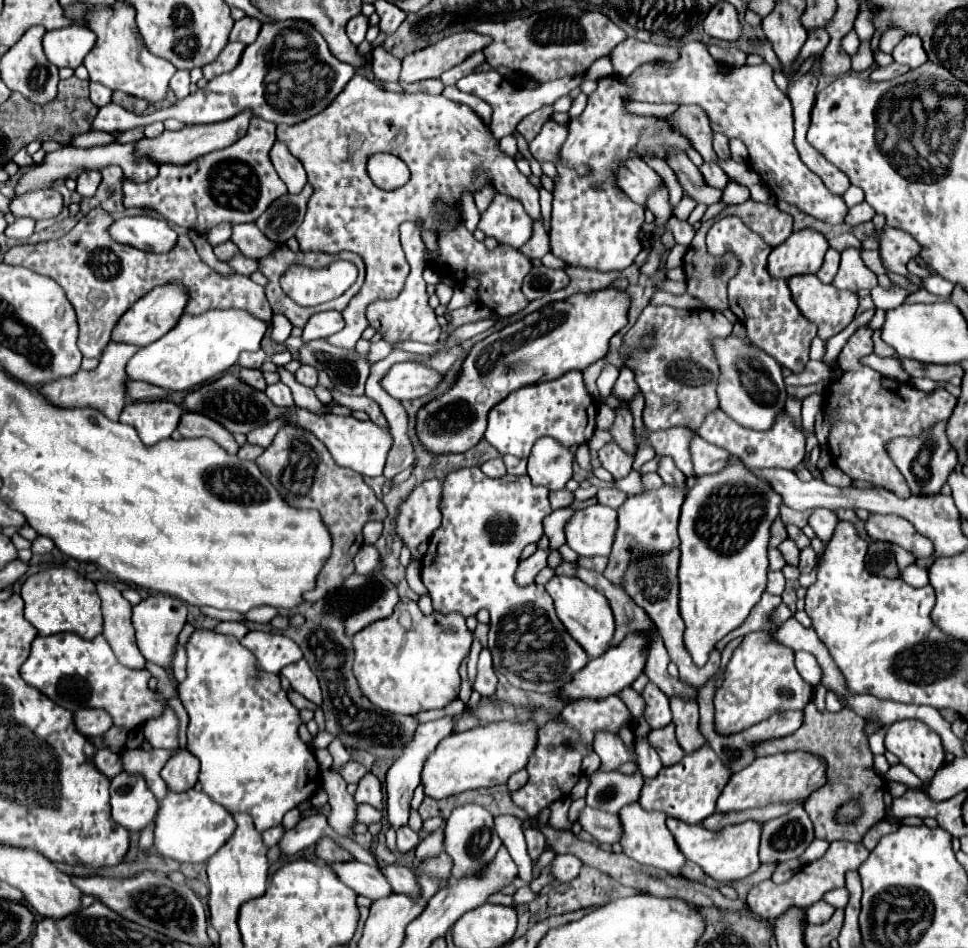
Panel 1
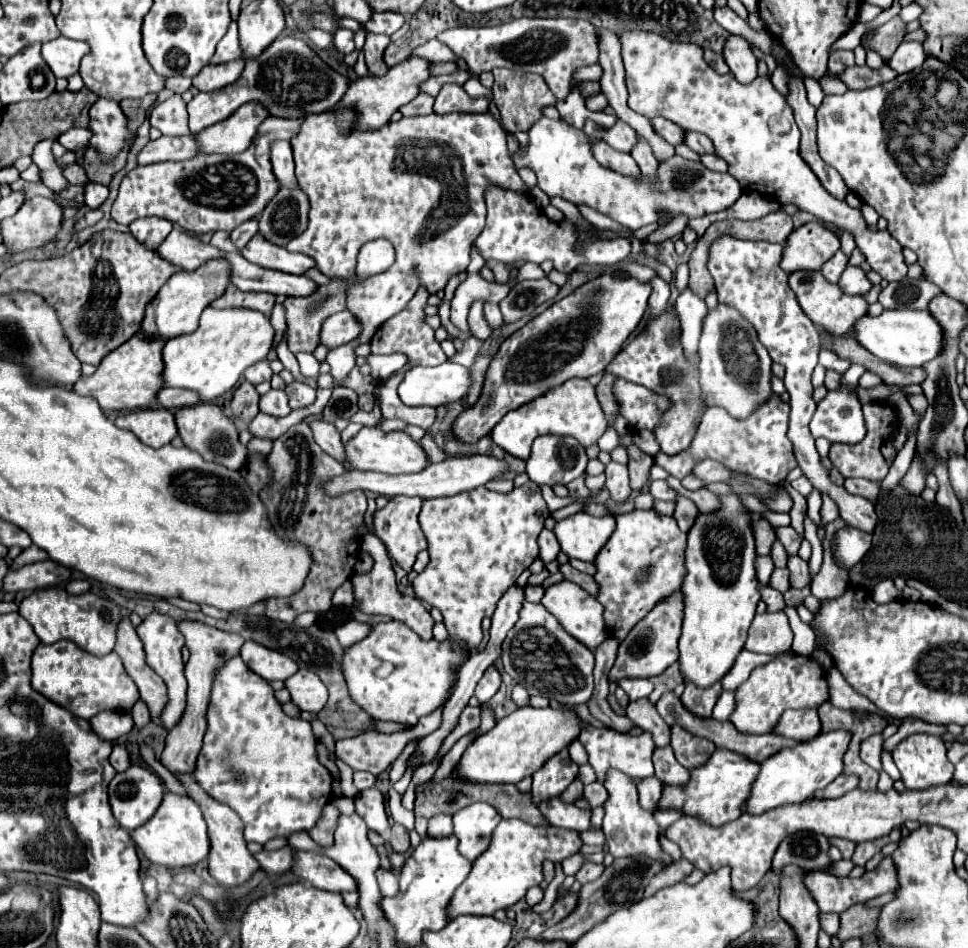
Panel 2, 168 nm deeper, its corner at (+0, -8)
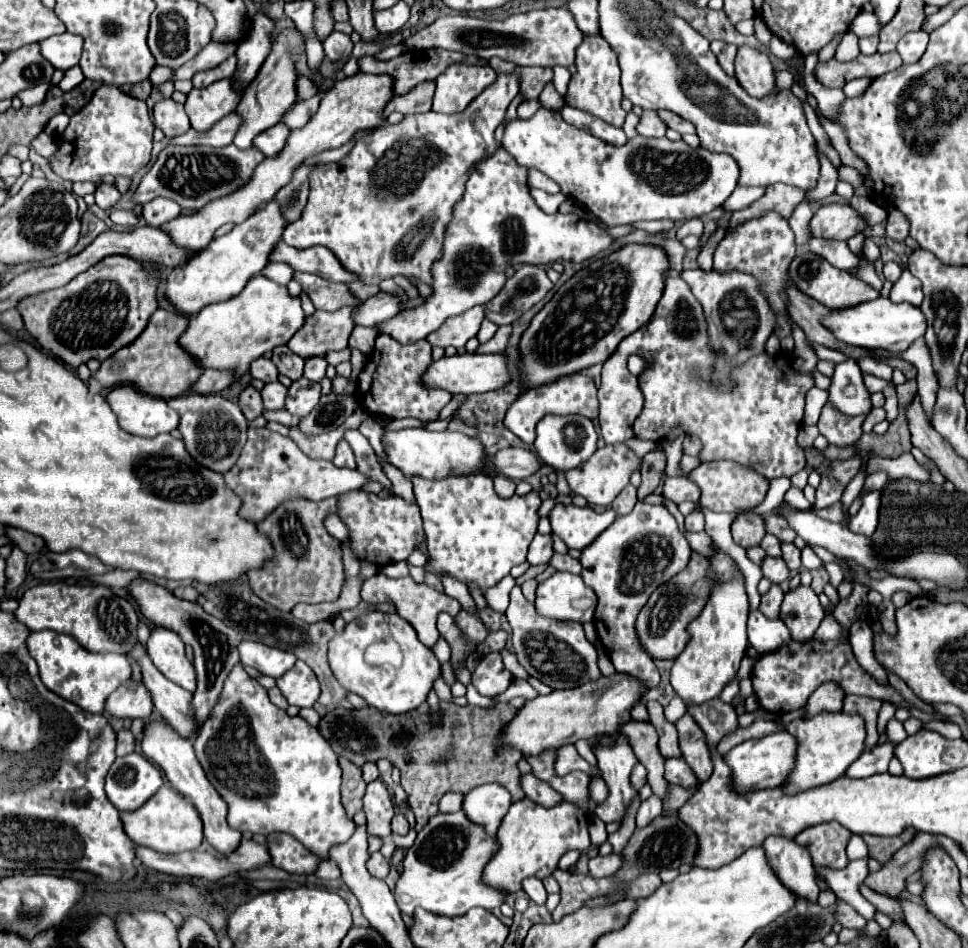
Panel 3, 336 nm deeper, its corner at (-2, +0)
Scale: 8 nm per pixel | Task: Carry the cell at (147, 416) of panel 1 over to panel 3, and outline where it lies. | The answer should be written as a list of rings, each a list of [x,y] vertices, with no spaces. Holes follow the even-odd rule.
[[[117,385],[107,393],[105,399],[107,399],[109,407],[113,409],[113,413],[117,415],[117,423],[121,425],[121,429],[125,429],[131,435],[155,437],[159,433],[169,433],[179,425],[179,415],[165,403],[165,399],[145,395],[143,391],[139,391],[133,385]]]

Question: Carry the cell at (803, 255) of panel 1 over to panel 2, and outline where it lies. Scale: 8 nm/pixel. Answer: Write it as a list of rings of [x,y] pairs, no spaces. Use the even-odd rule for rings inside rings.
[[[813,221],[795,229],[787,237],[781,267],[785,273],[821,271],[823,263],[829,261],[835,251],[839,251],[839,237],[821,223]]]

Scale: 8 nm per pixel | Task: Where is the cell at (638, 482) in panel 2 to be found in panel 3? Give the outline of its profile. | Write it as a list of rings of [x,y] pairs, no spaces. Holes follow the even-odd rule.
[[[655,449],[643,457],[643,469],[641,469],[643,481],[639,487],[639,499],[645,499],[659,487],[665,473],[665,465],[667,465],[667,457],[665,457],[665,451],[661,449]]]

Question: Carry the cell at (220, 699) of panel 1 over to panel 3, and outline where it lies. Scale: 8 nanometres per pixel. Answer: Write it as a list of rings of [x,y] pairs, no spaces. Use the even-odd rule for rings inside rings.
[[[235,665],[229,673],[225,687],[219,695],[217,705],[213,707],[207,721],[201,725],[195,741],[195,753],[199,763],[203,765],[207,779],[223,797],[229,807],[227,821],[237,831],[249,833],[273,833],[283,831],[299,839],[309,851],[313,851],[321,861],[329,859],[329,849],[333,845],[345,843],[355,829],[353,819],[347,817],[341,805],[341,767],[337,755],[329,747],[329,743],[321,737],[317,727],[311,727],[305,719],[289,717],[283,709],[275,707],[269,701],[267,689],[259,687],[255,679],[251,679],[241,665]]]

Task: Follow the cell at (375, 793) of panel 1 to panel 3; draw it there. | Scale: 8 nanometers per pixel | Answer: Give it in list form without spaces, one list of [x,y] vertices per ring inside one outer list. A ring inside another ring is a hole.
[[[373,781],[367,785],[367,793],[363,797],[365,815],[367,815],[367,833],[375,837],[389,837],[391,835],[391,817],[395,813],[391,795],[383,781]]]

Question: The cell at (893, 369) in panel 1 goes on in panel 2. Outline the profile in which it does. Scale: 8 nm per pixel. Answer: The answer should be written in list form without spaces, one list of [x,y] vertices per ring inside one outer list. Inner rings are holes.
[[[851,365],[847,369],[847,373],[843,375],[841,389],[829,391],[827,397],[817,403],[815,417],[811,419],[811,435],[815,439],[817,437],[825,437],[831,443],[859,443],[865,437],[865,421],[863,421],[862,404],[858,400],[855,392],[859,378],[865,371],[867,369],[863,369],[861,365]]]

